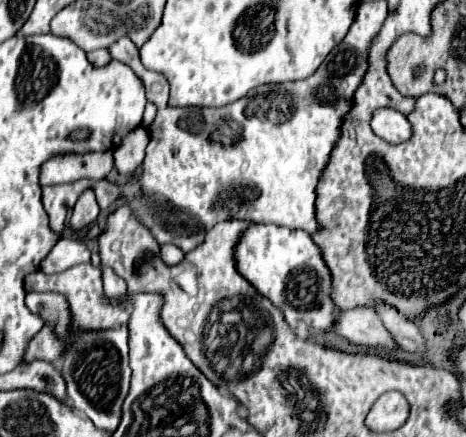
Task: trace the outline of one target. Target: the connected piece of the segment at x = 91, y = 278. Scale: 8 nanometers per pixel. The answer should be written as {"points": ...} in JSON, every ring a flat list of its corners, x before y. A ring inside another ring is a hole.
{"points":[[82,263,74,265,62,273,56,275,46,275,44,271,30,273,24,279,24,287,28,291,58,291,66,295,72,311,72,323,78,329,111,329,128,323,132,315,132,308,128,305,112,305,104,301,104,291,102,291,102,269,96,269,92,263],[116,307,116,312,115,312]]}

